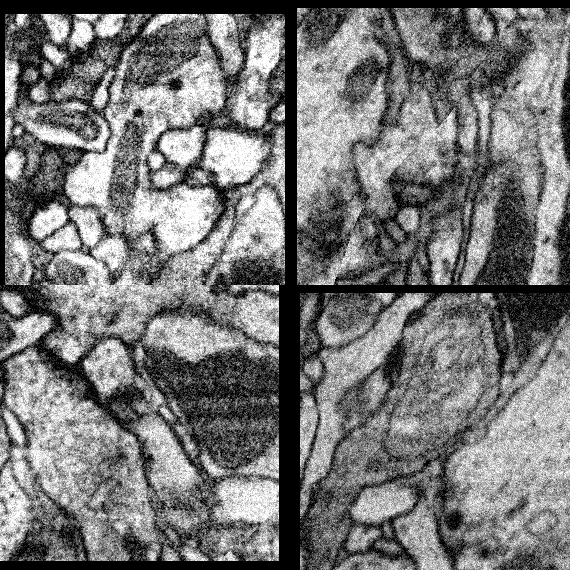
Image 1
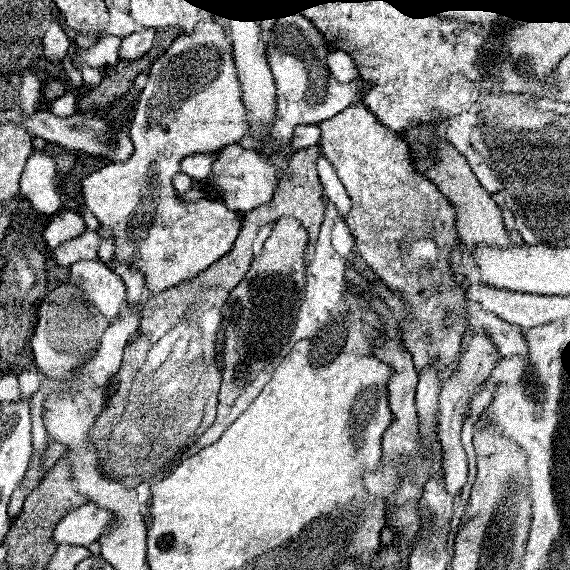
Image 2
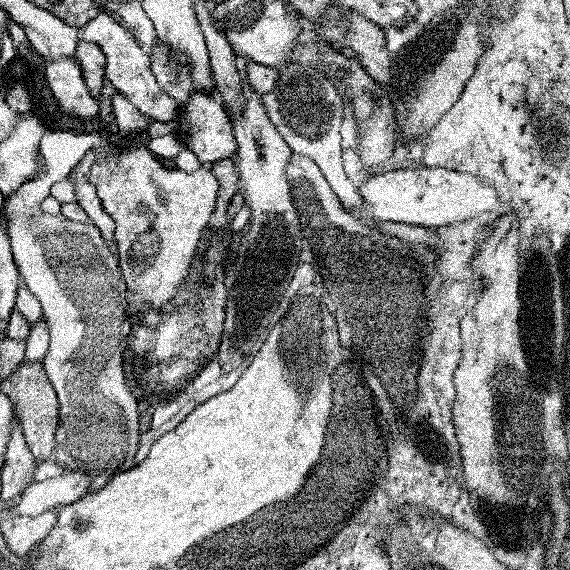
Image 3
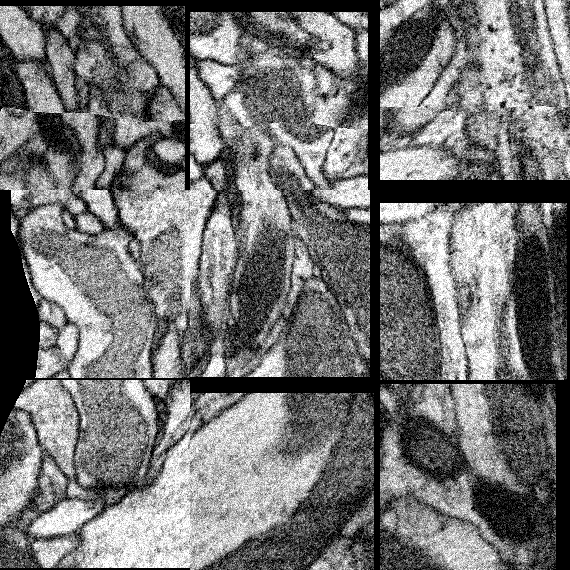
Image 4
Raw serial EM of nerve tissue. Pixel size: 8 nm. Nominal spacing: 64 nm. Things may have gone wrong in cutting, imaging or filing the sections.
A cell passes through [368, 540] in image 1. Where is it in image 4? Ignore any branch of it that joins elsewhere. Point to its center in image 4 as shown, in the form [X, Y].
[48, 552]

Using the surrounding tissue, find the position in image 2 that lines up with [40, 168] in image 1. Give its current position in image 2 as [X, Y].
[61, 180]

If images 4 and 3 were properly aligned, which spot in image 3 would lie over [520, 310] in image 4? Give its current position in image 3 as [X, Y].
[527, 305]

